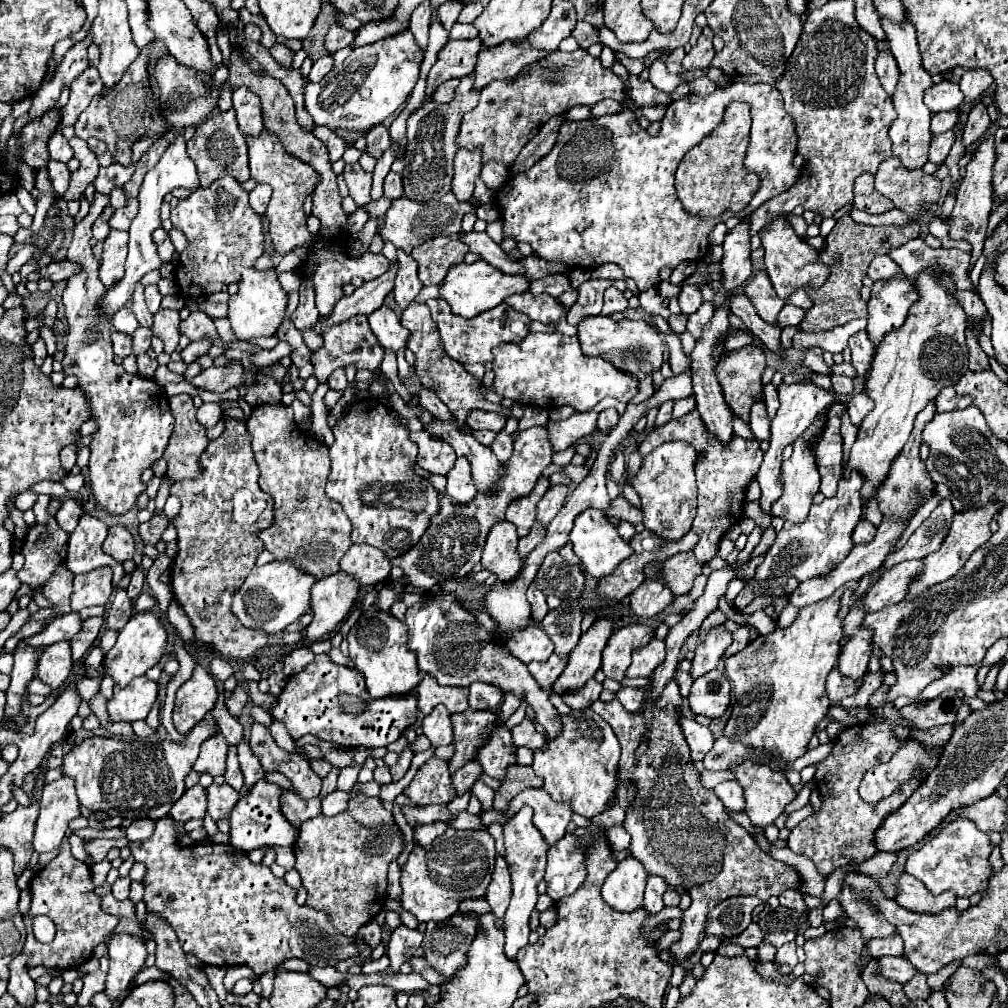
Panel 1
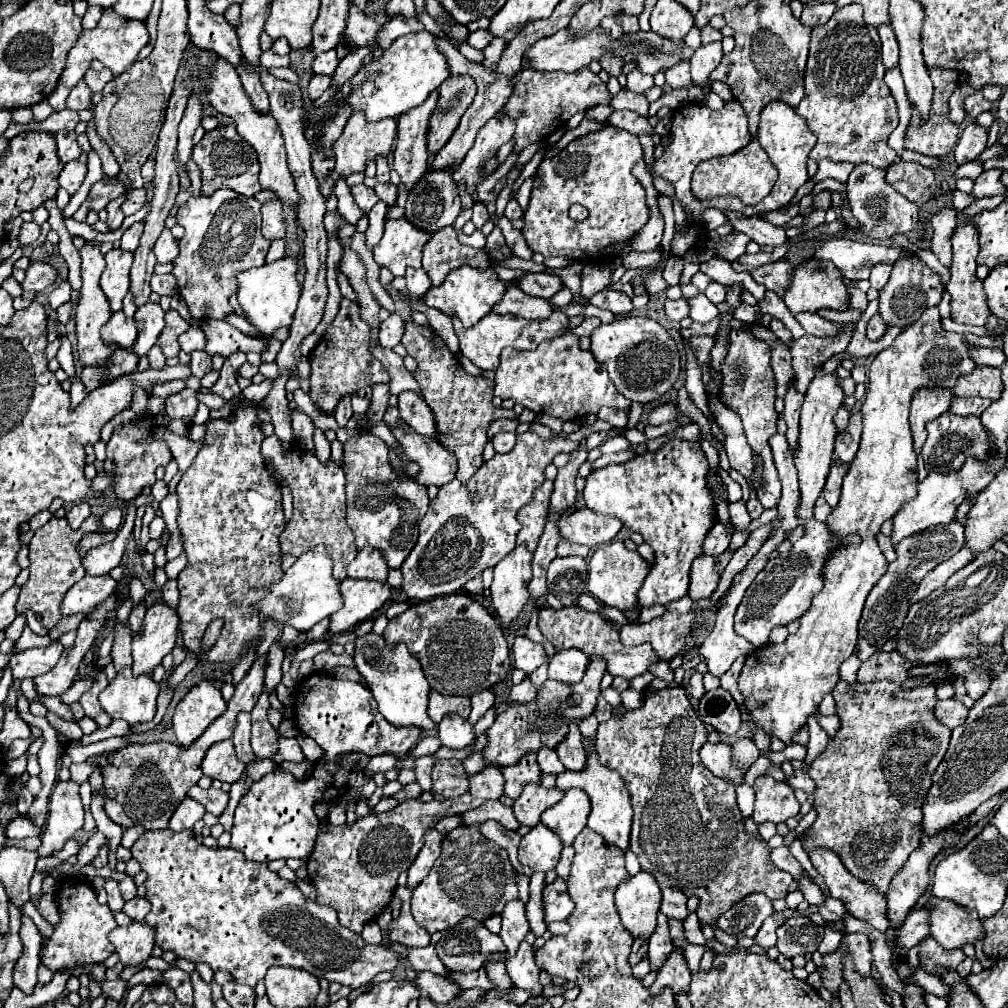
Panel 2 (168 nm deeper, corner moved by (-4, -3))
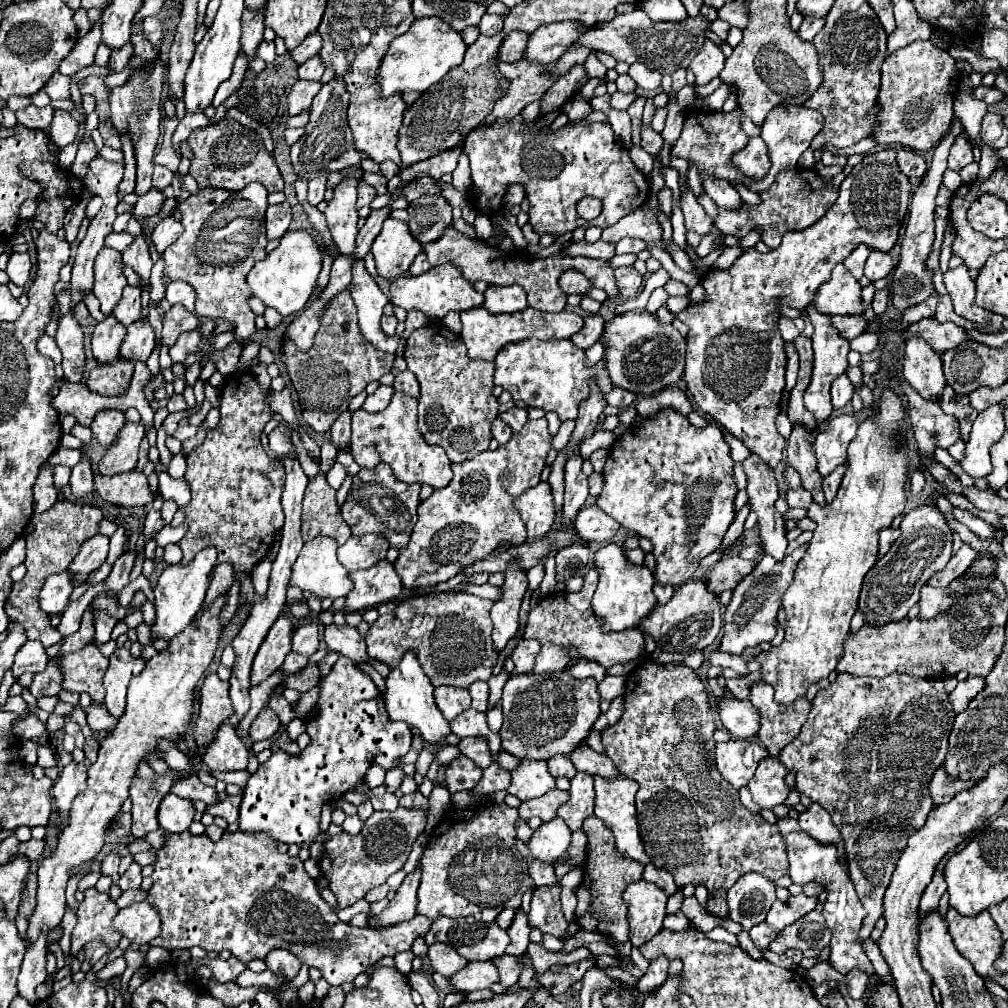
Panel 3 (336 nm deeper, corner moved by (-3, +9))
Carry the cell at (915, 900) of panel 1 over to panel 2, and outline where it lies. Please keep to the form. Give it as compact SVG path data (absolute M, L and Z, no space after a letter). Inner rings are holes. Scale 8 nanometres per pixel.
M931 897L925 911L929 911L929 935L945 949L963 947L983 937L979 915L965 911L959 903Z

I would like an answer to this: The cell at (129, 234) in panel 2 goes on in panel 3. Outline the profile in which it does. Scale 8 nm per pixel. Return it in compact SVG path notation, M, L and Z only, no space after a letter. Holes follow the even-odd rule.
M134 237L134 243L122 253L122 261L132 267L136 271L136 275L140 277L142 287L140 289L148 289L150 287L150 271L152 271L152 259L150 259L150 249L148 243L144 241L144 237Z

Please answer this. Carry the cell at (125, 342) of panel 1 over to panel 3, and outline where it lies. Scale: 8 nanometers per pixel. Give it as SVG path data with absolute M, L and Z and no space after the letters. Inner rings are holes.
M116 359L116 363L98 365L88 377L88 387L100 395L124 395L134 373L134 363Z

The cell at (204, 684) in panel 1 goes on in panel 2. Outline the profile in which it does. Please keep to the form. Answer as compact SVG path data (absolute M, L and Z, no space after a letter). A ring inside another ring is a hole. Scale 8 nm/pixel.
M201 681L179 701L173 717L173 729L179 745L189 747L207 725L227 709L227 703L219 689L209 681Z

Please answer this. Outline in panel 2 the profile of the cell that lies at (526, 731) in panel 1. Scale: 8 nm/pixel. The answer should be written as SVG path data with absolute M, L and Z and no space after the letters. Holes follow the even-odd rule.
M541 747L541 749L537 751L537 763L539 763L539 767L541 767L543 773L553 773L553 775L557 775L557 773L565 771L563 763L557 759L555 749L551 749L551 747Z

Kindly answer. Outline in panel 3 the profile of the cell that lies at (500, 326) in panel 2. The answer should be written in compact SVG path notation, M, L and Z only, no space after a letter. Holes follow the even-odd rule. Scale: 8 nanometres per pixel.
M484 307L470 309L462 313L462 341L468 347L468 357L470 359L484 359L484 361L494 361L496 353L508 345L508 343L518 343L524 339L570 339L580 327L584 325L584 319L572 311L560 311L560 313L544 313L536 309L524 309L518 313L500 313L500 315L490 315Z

